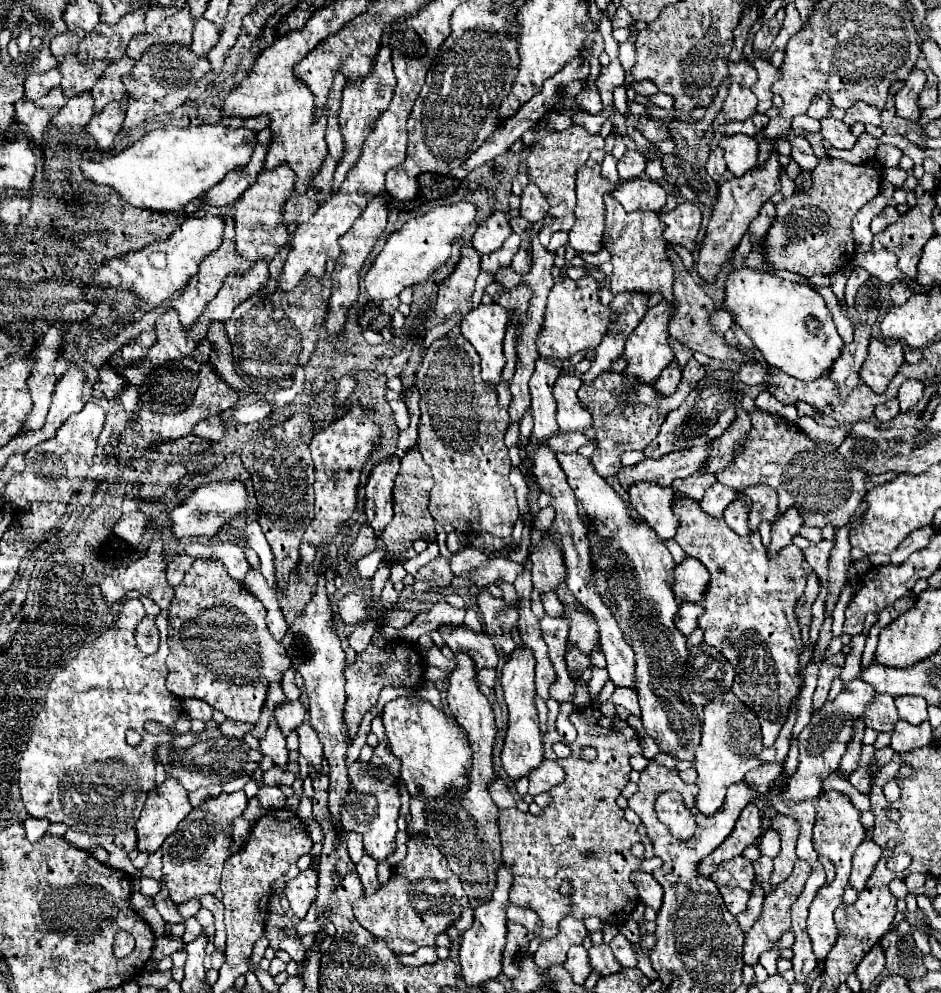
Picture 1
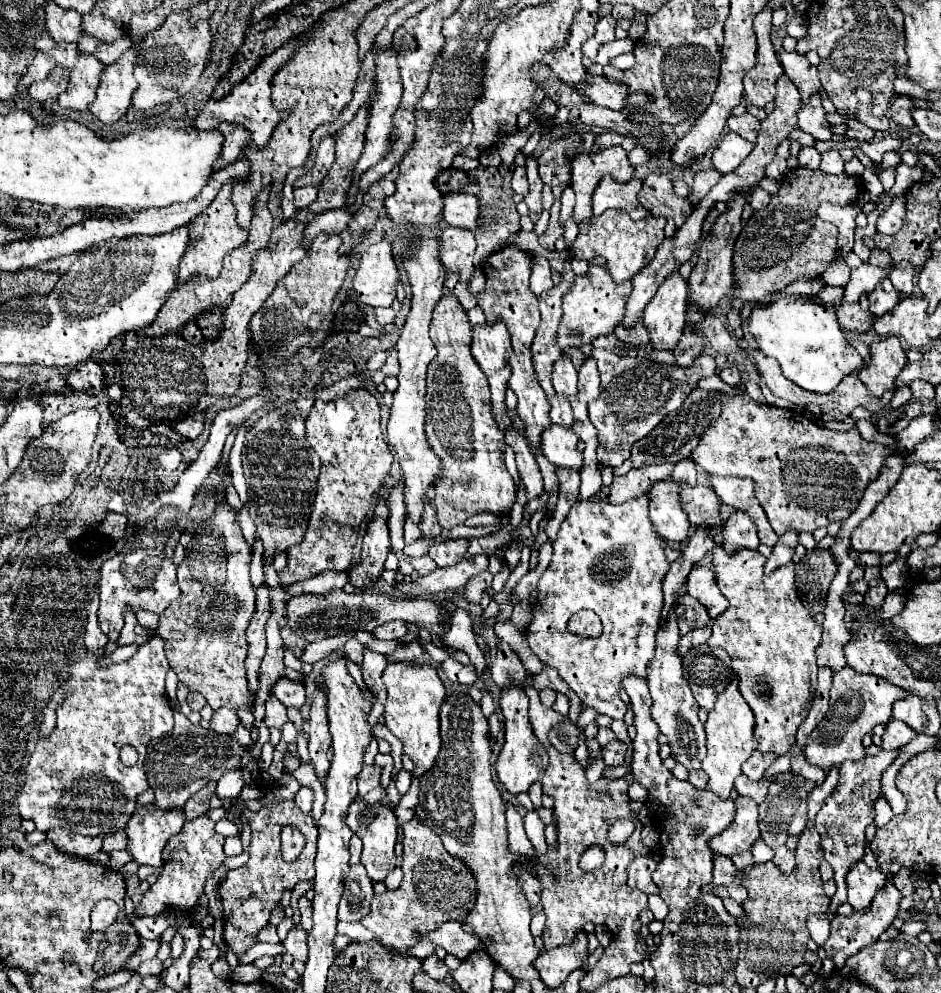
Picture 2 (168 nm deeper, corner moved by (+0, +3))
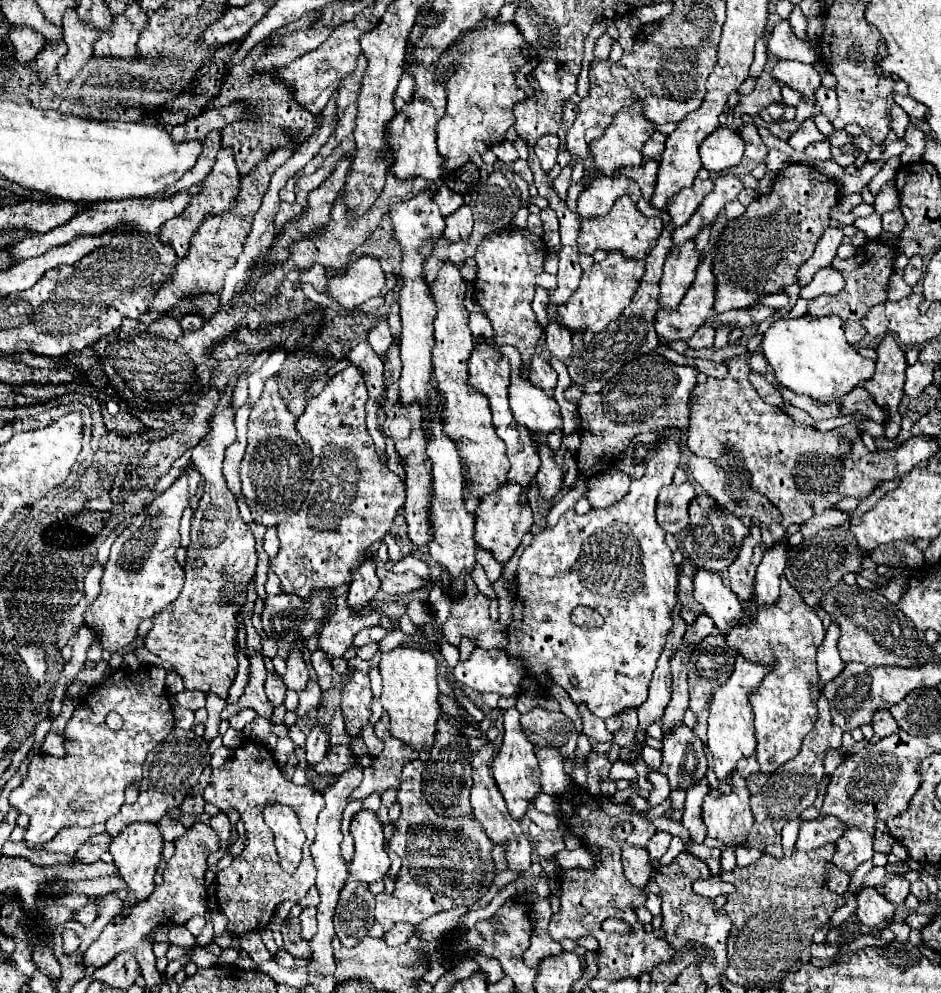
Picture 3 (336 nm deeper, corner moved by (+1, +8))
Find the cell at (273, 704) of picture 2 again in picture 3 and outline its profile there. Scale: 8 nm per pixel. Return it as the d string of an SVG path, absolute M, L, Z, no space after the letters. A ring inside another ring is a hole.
M263 654L263 660L265 660L265 668L267 668L267 678L265 678L265 694L267 698L271 700L273 706L281 706L283 704L283 698L285 698L285 690L287 686L283 684L283 678L277 676L275 668L273 668L273 662L269 656Z

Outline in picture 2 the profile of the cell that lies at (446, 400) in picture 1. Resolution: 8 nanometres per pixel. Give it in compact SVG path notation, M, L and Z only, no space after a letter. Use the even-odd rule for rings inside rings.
M446 295L438 301L430 325L430 337L438 349L438 355L428 365L426 377L426 439L440 459L440 473L434 483L434 507L438 513L438 523L442 529L452 529L458 523L464 523L468 517L476 513L492 513L492 515L508 515L516 501L516 485L512 475L504 465L504 431L498 427L492 407L490 407L490 391L486 377L472 357L470 341L472 329L468 323L468 315L460 301L454 295Z

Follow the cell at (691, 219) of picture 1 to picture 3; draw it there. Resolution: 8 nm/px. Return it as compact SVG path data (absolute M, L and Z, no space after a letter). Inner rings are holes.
M647 160L645 164L641 164L637 168L621 168L619 172L629 176L629 178L633 178L639 184L641 194L645 196L645 200L649 200L653 196L653 190L655 190L657 168L659 168L659 164L655 160Z

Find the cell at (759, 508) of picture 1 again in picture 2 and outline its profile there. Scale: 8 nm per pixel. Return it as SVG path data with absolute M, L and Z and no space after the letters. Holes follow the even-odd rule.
M710 477L710 485L714 487L716 495L722 503L746 513L754 525L758 527L760 543L774 545L778 541L778 535L768 525L768 517L756 499L754 493L754 481L752 479L736 479L736 477Z

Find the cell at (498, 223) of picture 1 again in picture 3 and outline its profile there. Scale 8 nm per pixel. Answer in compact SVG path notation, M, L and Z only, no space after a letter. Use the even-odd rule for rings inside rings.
M439 182L437 192L433 194L433 202L439 206L439 212L443 216L449 216L451 212L455 212L457 208L461 208L465 204L465 198L457 192L453 192L449 186L445 186L443 182Z

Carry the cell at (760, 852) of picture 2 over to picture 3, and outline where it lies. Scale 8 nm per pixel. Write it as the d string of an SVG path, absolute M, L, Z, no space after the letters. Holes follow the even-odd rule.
M739 846L739 848L735 848L735 856L737 856L737 866L749 866L761 858L761 852L751 850L747 846Z

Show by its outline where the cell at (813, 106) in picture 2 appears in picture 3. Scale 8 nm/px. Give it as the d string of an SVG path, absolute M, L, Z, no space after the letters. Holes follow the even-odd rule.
M779 60L775 64L775 68L771 70L771 74L775 80L783 80L793 90L803 92L807 102L815 100L813 92L819 88L821 78L813 66L803 64L803 62L795 62L795 60Z

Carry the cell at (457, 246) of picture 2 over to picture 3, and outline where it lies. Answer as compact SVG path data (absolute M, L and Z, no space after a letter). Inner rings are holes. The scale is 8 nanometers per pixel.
M463 204L463 208L455 210L451 216L445 216L445 238L449 242L459 242L459 240L467 240L473 228L473 216L471 216L471 208L467 204Z

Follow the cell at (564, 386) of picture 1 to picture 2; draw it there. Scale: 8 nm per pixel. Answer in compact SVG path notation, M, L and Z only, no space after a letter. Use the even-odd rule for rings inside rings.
M562 357L554 365L552 383L554 383L556 393L562 395L562 397L572 397L572 395L578 393L578 387L576 387L576 367L572 365L572 361L568 357Z

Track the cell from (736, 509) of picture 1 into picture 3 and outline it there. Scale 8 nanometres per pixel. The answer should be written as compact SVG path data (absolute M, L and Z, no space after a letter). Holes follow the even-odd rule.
M751 526L751 536L743 542L739 558L731 564L729 568L729 588L741 598L741 600L751 600L753 598L753 582L755 582L755 570L761 562L761 534L759 528Z

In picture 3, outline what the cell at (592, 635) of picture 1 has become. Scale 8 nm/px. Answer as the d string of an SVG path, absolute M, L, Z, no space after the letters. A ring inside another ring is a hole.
M661 432L657 448L647 458L645 476L631 482L631 490L621 502L603 510L589 510L583 516L567 510L553 528L533 536L533 542L523 550L517 566L517 604L513 606L507 646L471 652L467 662L455 666L455 680L481 694L495 692L499 696L519 696L519 686L535 688L537 684L541 690L547 690L549 684L559 684L575 704L587 704L587 708L603 720L627 708L639 708L639 704L647 700L649 682L665 638L673 628L671 612L677 604L677 566L665 544L665 532L655 520L655 500L659 490L671 484L679 462L679 438ZM575 606L589 606L601 612L605 624L597 630L571 626L571 610Z

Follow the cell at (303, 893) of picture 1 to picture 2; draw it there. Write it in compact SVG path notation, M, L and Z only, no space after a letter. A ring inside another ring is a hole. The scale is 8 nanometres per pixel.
M304 895L298 899L298 909L300 909L300 915L302 915L302 929L310 931L312 929L312 905Z

